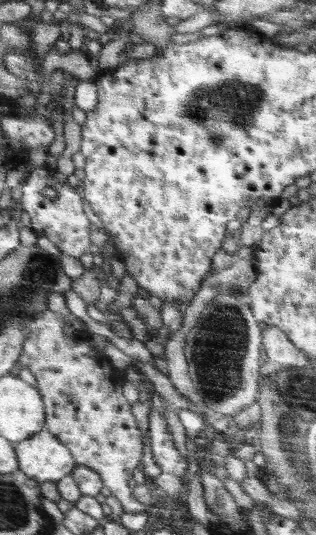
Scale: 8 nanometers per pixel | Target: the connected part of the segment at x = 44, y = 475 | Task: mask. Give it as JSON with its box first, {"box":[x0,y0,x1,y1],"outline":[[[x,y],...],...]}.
{"box":[16,430,74,482],"outline":[[[50,430],[16,444],[20,470],[38,482],[57,482],[74,472],[71,450]]]}

